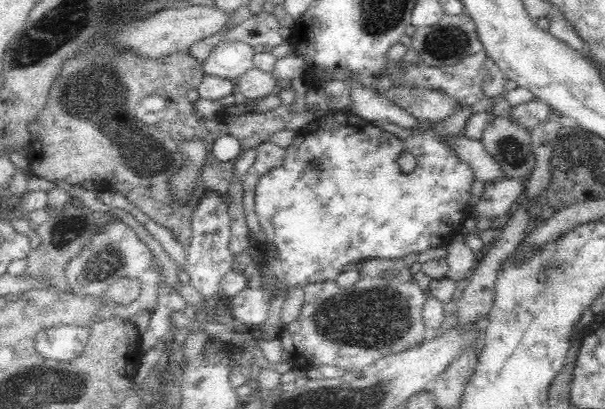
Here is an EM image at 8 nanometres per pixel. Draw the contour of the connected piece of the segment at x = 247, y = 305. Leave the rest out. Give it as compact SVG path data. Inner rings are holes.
M260 285L244 287L229 298L229 305L233 316L242 320L248 327L261 326L267 320L268 302Z

